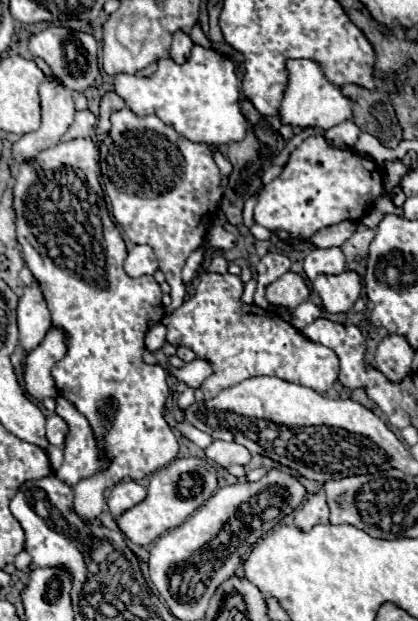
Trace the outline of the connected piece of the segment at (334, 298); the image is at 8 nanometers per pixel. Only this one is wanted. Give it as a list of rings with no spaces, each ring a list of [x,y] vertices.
[[[344,271],[340,275],[320,275],[312,289],[318,293],[326,313],[346,313],[360,297],[362,283],[354,271]]]

